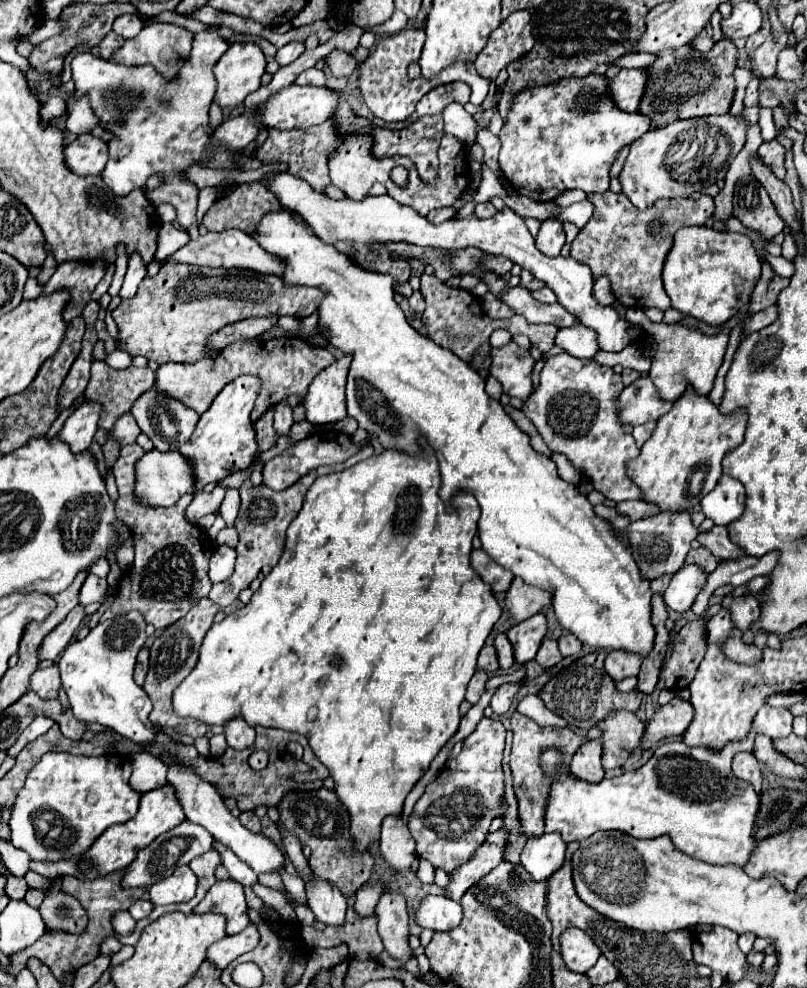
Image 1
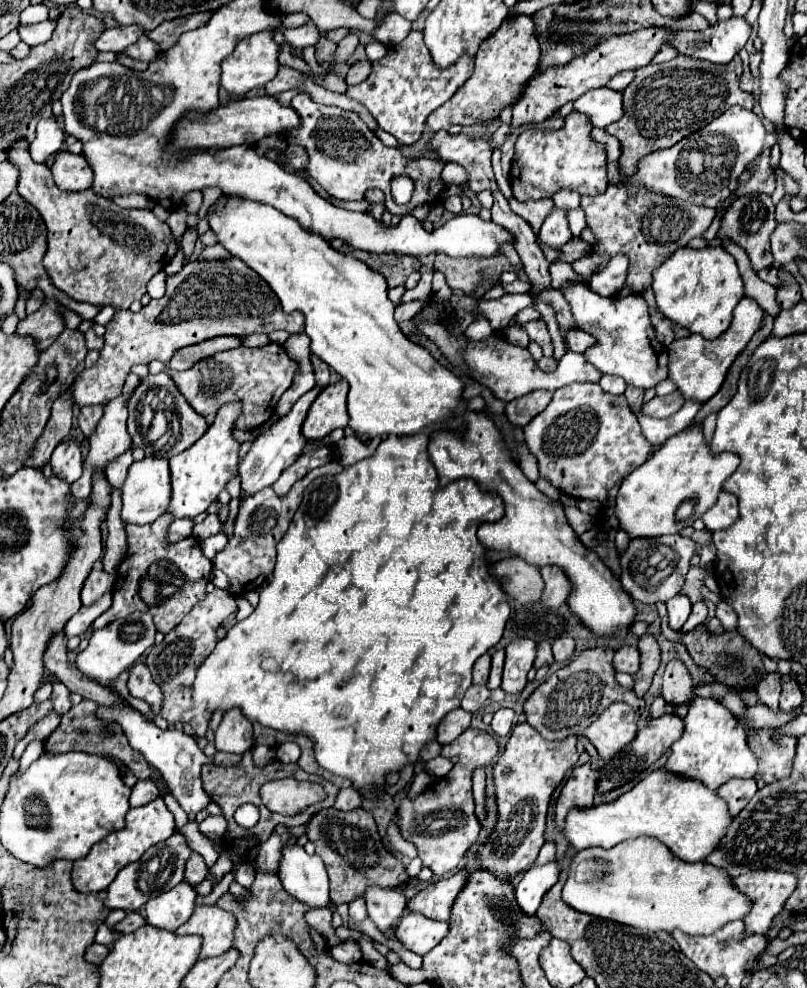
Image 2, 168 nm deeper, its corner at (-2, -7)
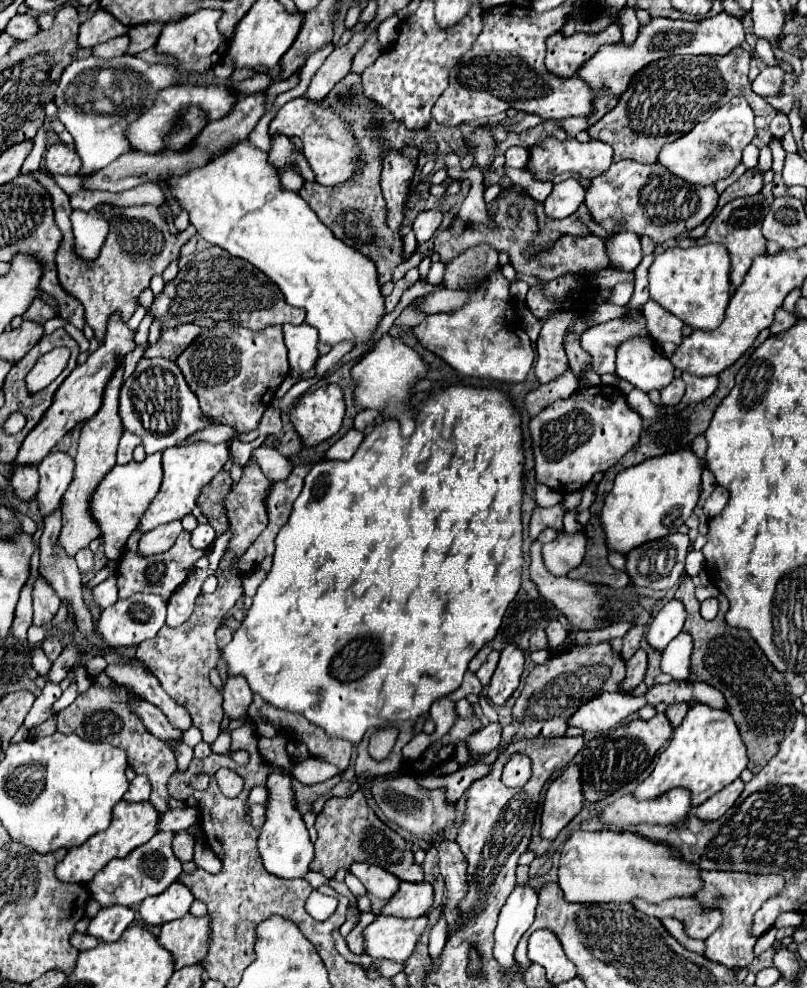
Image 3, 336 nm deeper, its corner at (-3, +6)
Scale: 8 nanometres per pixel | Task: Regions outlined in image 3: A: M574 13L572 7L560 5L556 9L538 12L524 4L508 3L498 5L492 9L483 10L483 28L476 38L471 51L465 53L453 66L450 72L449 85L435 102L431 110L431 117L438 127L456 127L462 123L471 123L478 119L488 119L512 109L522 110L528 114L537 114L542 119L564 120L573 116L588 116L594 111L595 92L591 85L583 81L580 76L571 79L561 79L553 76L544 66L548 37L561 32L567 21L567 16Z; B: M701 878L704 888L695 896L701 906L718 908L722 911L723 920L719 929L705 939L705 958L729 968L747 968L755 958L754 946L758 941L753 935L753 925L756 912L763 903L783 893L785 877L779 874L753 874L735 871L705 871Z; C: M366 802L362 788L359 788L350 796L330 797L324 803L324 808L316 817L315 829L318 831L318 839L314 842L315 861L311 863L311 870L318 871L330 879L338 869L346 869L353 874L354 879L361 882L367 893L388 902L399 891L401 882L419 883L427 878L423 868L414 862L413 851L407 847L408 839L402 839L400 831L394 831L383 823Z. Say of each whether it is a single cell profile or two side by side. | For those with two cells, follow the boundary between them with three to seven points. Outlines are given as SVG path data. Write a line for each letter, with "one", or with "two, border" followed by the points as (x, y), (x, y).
A: one
B: one
C: two, border (349, 872), (349, 868), (355, 862), (364, 861), (380, 866), (393, 874), (400, 882)

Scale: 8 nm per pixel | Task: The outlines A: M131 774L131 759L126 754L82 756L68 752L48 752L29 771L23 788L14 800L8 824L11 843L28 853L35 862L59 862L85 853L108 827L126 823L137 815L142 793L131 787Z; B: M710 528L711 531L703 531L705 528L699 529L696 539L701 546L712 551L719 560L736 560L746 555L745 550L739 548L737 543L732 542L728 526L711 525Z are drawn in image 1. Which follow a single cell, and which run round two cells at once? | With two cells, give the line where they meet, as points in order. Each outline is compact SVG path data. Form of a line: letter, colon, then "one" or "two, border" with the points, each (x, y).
A: one
B: one

